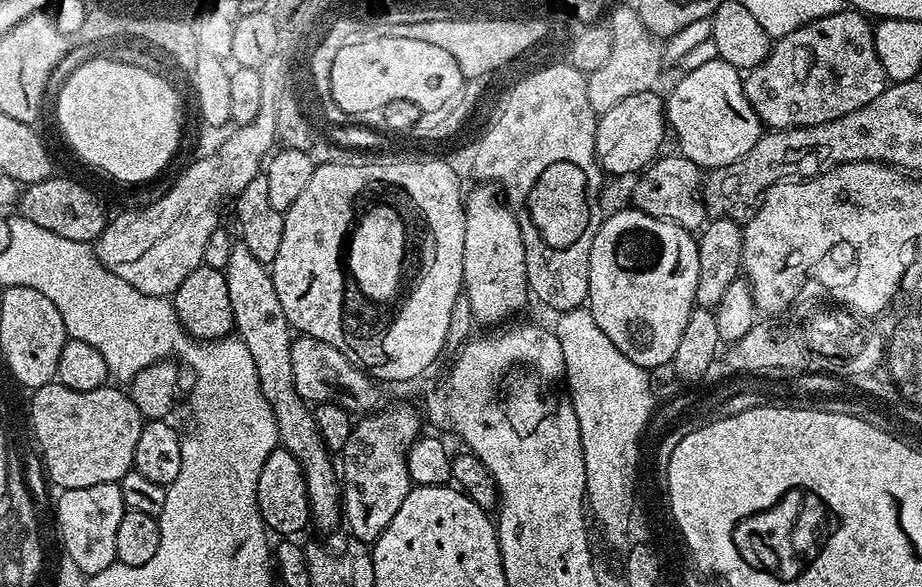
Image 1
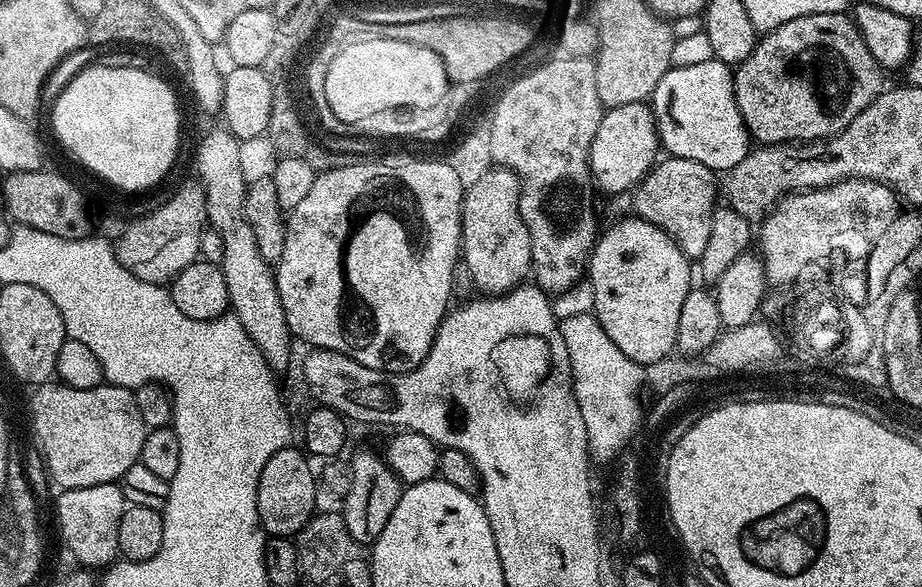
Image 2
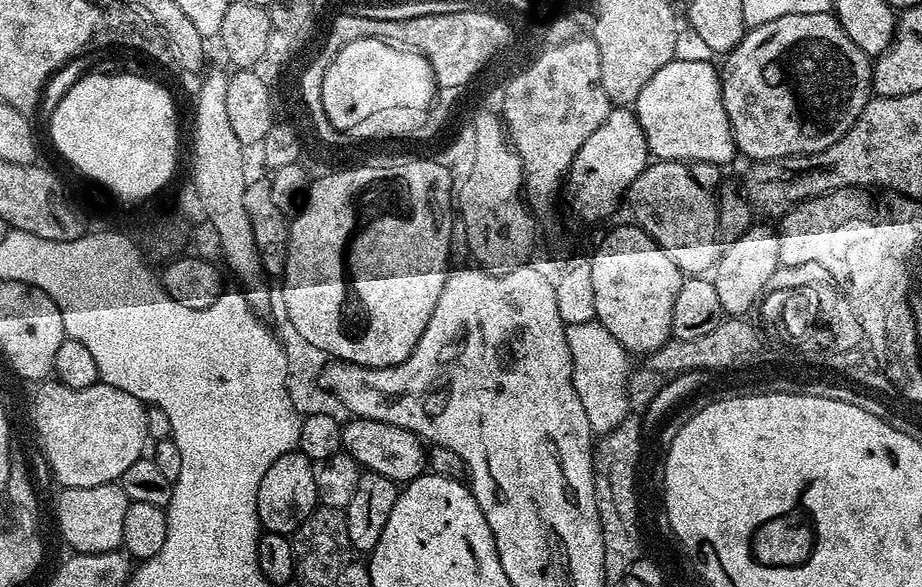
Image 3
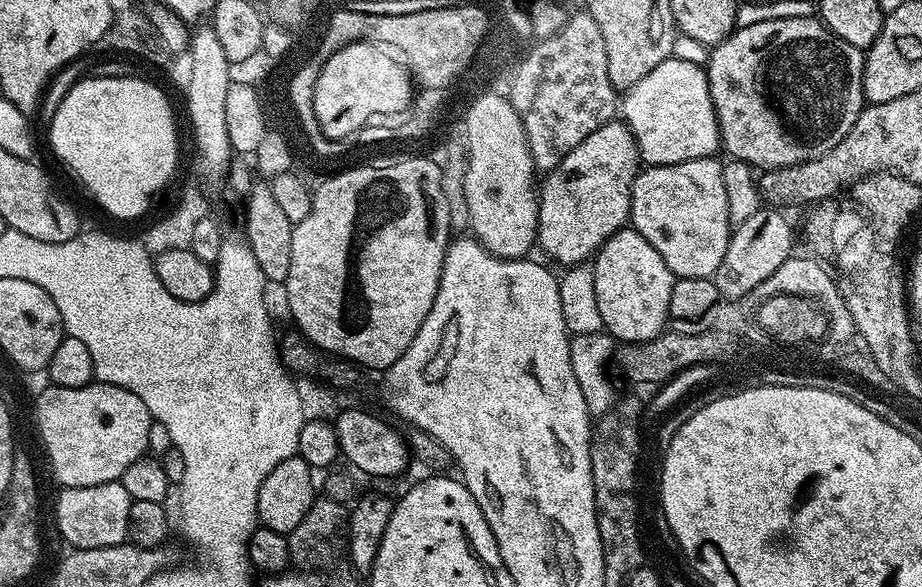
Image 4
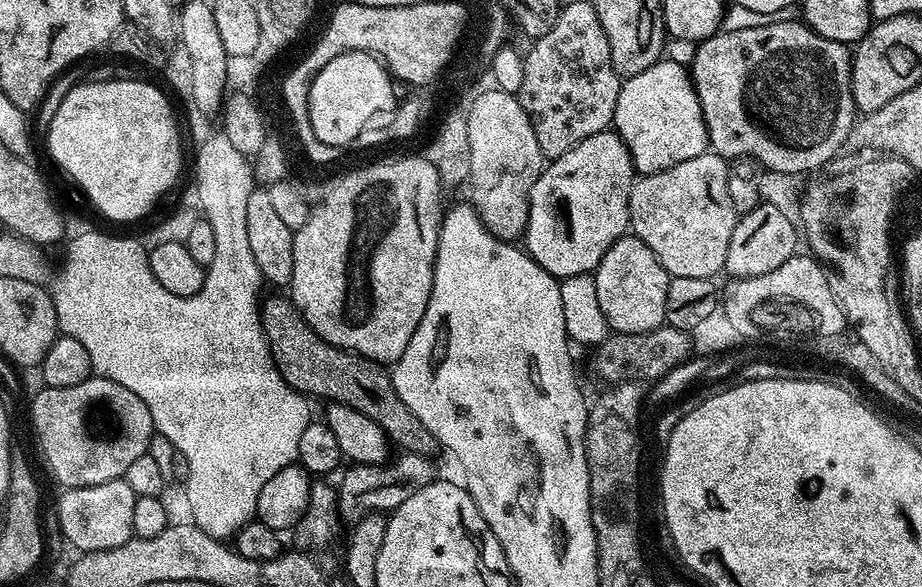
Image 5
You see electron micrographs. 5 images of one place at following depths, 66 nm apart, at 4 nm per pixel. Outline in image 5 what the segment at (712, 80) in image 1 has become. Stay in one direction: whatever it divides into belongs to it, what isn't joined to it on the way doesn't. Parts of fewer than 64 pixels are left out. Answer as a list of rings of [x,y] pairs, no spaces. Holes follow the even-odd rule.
[[[661,58],[654,66],[642,70],[642,74],[627,77],[620,86],[612,123],[632,156],[633,169],[640,174],[678,166],[678,162],[698,158],[698,154],[710,148],[689,69],[676,60]]]

